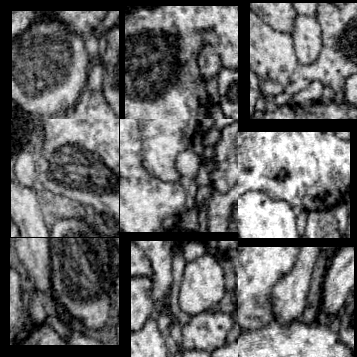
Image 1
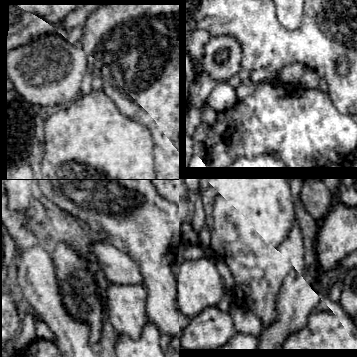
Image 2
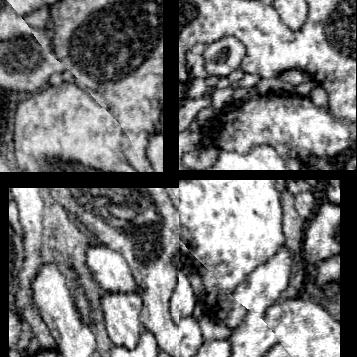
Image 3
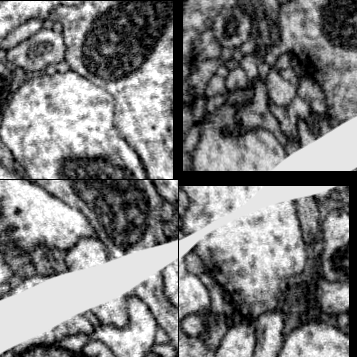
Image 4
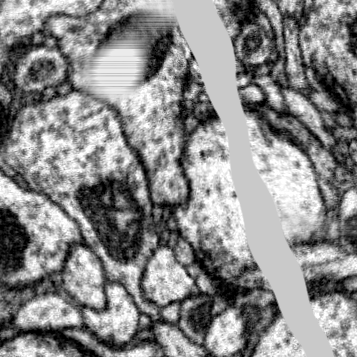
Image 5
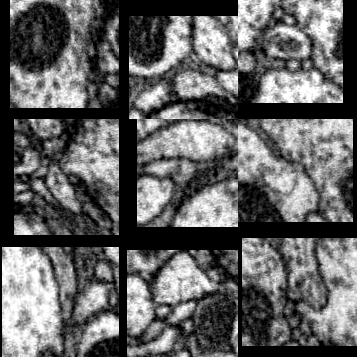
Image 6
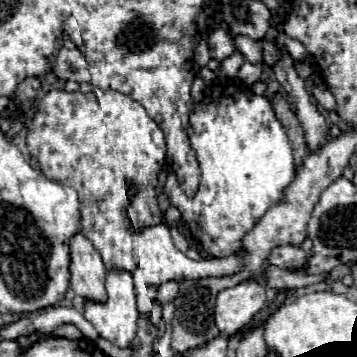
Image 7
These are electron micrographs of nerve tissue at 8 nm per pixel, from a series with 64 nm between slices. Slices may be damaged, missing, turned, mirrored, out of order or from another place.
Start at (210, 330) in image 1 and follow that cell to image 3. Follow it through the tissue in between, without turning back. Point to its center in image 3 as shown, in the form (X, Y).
(182, 337)

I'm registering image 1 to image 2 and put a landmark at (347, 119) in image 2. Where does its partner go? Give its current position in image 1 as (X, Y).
(345, 149)

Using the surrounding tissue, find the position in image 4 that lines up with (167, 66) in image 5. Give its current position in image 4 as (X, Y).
(157, 51)

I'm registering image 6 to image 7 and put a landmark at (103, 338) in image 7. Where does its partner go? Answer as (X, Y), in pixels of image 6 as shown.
(233, 95)

